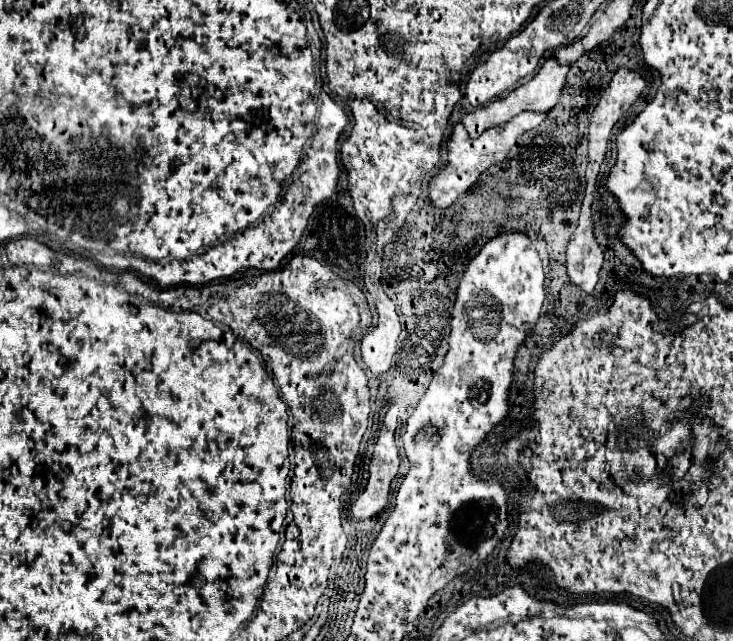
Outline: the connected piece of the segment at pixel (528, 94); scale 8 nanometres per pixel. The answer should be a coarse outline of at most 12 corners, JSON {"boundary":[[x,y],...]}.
{"boundary":[[544,60],[532,80],[462,116],[468,134],[562,98],[570,64]]}

